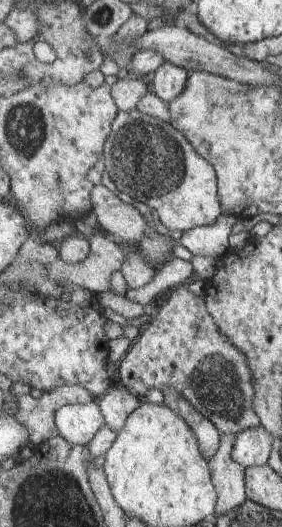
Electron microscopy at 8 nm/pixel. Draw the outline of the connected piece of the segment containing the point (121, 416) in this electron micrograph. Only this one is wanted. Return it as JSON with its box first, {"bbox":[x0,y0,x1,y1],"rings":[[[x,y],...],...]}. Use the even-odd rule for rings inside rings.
{"bbox":[98,382,142,433],"rings":[[[115,382],[109,391],[98,399],[106,423],[117,433],[122,430],[130,413],[134,412],[142,401],[141,397],[118,382]]]}

